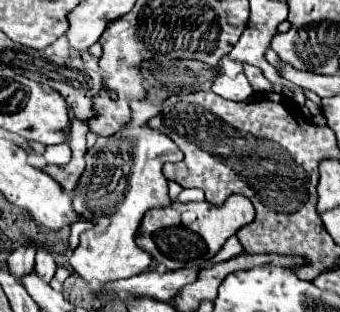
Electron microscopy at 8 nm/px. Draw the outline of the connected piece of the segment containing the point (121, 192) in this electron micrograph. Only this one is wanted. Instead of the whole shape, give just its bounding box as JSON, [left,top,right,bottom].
[70,125,182,283]

